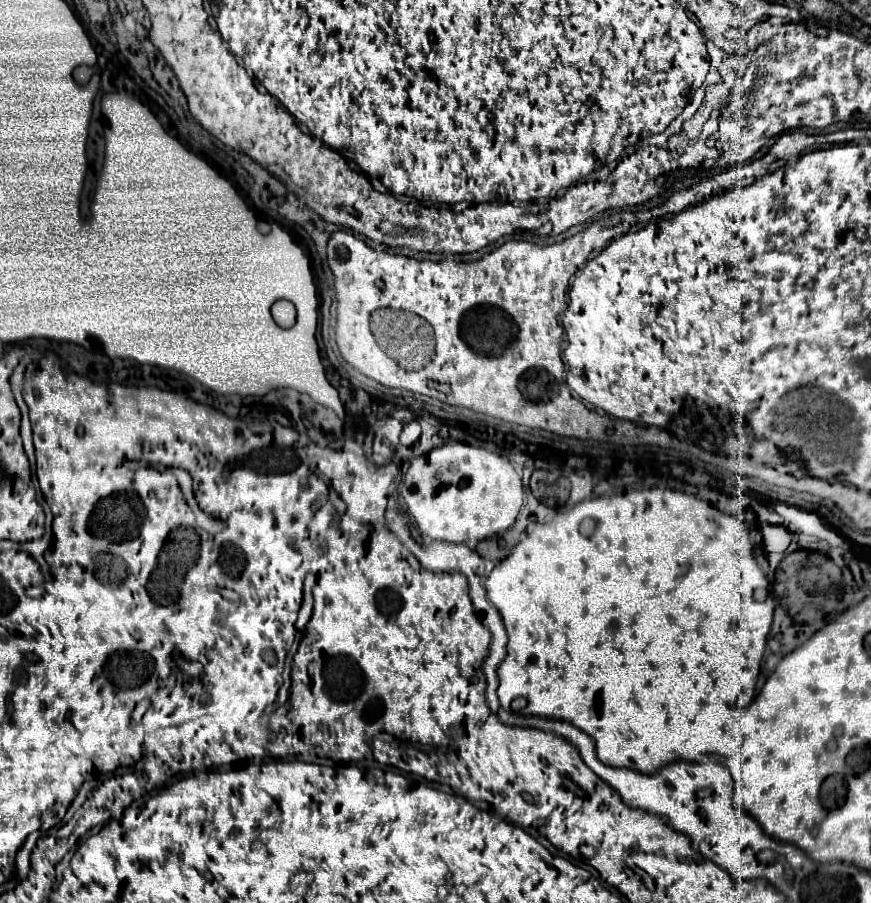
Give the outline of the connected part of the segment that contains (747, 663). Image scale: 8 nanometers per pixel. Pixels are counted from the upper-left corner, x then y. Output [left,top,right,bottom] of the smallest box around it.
[485,486,775,774]

